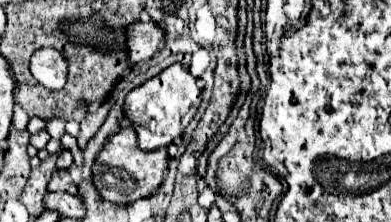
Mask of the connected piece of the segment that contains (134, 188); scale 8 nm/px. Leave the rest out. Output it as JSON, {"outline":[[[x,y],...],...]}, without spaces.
{"outline":[[[123,128],[109,138],[105,148],[97,156],[93,166],[93,184],[99,188],[99,194],[103,194],[105,200],[127,206],[139,198],[149,198],[161,186],[167,168],[169,168],[167,148],[159,148],[153,152],[141,150],[137,144],[137,132],[133,128]]]}

